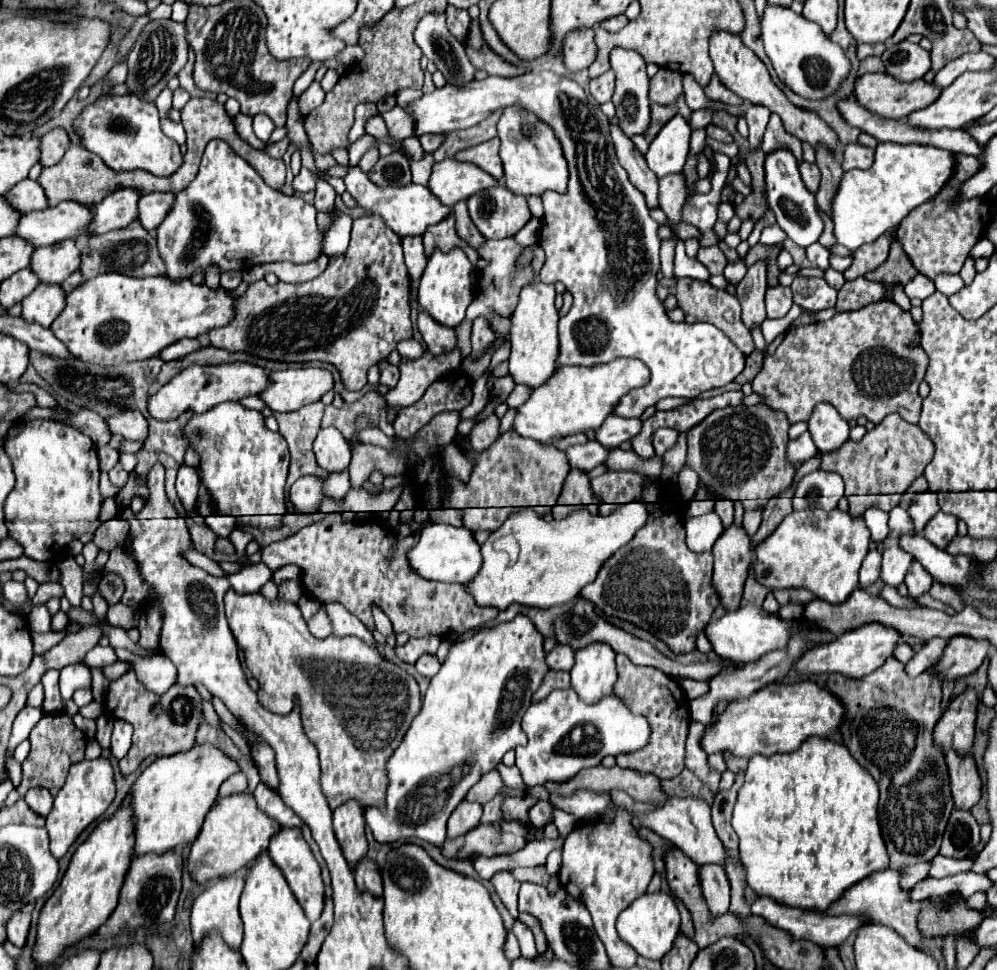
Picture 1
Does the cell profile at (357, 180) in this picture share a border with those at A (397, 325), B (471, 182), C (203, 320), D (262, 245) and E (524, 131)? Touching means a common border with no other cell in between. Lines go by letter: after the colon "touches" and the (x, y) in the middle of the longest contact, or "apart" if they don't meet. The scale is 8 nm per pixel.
A: touches (385, 224)
B: touches (437, 198)
C: apart
D: apart
E: apart

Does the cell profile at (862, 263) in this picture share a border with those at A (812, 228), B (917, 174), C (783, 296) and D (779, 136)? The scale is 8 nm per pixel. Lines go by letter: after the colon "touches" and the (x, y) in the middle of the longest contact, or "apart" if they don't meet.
A: apart
B: touches (871, 243)
C: apart
D: apart

